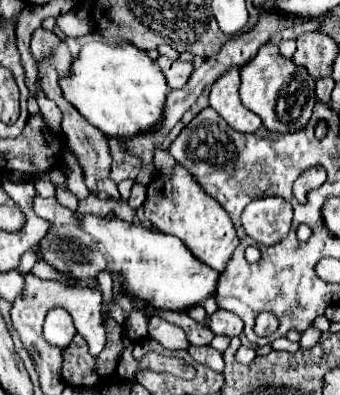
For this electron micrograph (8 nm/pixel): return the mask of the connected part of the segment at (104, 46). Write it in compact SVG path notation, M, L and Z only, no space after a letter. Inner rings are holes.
M88 43L82 47L80 57L72 65L72 75L68 79L60 81L64 97L92 123L96 125L104 135L130 141L136 135L154 131L164 117L164 103L168 93L168 83L162 73L162 69L156 65L154 59L148 57L146 51L130 45L130 43Z

